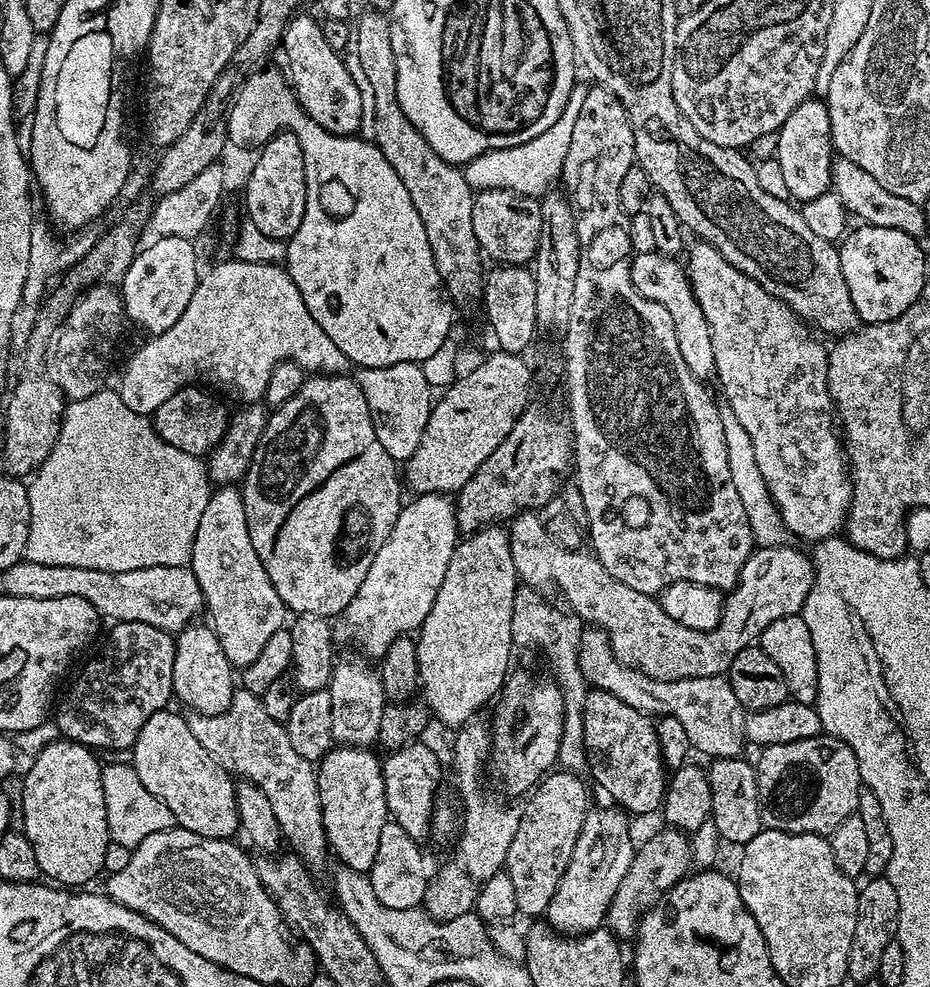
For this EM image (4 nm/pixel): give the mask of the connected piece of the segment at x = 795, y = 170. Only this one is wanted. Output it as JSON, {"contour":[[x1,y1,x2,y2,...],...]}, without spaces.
{"contour":[[806,99,792,110,774,138,778,162,776,170,785,176,787,192,793,201,808,202,821,195,822,198,830,190,832,176,834,180,834,160,832,164,830,158,834,149,829,130,828,105,823,99,816,99]]}

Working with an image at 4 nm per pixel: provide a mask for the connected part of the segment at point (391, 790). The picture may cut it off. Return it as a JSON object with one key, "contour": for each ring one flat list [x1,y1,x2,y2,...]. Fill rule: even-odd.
{"contour":[[413,742,402,746,396,752,388,752,383,757,384,797,391,823,402,826,410,838,424,842,433,835,432,809,438,803,436,791,440,788,440,760,436,752,424,742]]}

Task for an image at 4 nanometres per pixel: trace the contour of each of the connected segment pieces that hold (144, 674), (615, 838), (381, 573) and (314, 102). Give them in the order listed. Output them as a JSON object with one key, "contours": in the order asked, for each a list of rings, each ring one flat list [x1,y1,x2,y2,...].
{"contours":[[[116,622,111,625,112,633,108,641,100,648,100,653,81,670,76,681,68,688,64,701,54,712,56,724,60,727,59,735,65,740,74,740,85,744,87,748,131,749,135,744,142,726,154,714,165,711,169,707,168,699,173,699,172,675,174,674,174,658,176,657,176,641,173,633,166,632,158,626,150,626,146,622]],[[593,807,582,822,582,830,578,834,578,842,574,842,574,854,570,854,570,866,566,866,566,874,562,874,562,882,558,882,558,890,550,902,546,918,552,922,555,931,560,934,587,934,605,923,608,907,618,894,618,886,622,886,622,878,626,878,626,870,630,870,630,862,636,856,636,848,632,844,632,832,628,829,629,813,619,807]],[[426,492,412,499,416,500,401,507,398,522,394,522,386,542,374,554,370,570,366,570,362,586,358,586,358,594,354,594,350,606,346,606,342,613,345,634,352,636,353,642,365,652,361,653,372,662,379,662,384,657,390,642,394,642,402,635,415,633,424,623,426,614,430,614,438,598,442,578,446,578,446,566,450,566,450,558,458,543,456,505,447,495]],[[304,15,293,16,282,41,282,52,285,52,290,59,304,60,300,64,300,77,294,80,294,91,304,107,304,113,314,118,314,122,318,122,322,130,335,136,356,136,359,133,360,123,364,120,365,93,358,80,356,85,351,70,344,65,345,57,330,46,326,46,321,21]]]}

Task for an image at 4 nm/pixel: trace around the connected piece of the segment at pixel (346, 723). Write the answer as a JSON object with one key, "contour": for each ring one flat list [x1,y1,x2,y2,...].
{"contour":[[337,659,336,667,332,669,332,678,327,687,334,725,332,738,337,745,345,748,371,749,377,743,378,726,382,726,382,710,386,706,386,697,379,671,367,659,359,659]]}

